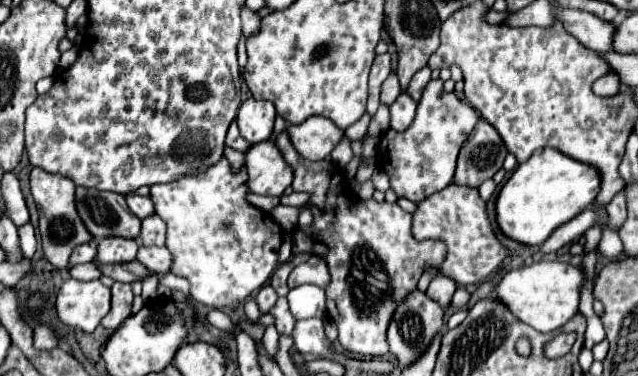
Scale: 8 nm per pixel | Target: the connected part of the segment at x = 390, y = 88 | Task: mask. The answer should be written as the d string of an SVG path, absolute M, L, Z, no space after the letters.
M392 73L388 75L386 81L382 83L382 91L380 91L380 103L382 105L392 105L394 99L402 93L400 89L400 83L398 83L398 77Z

